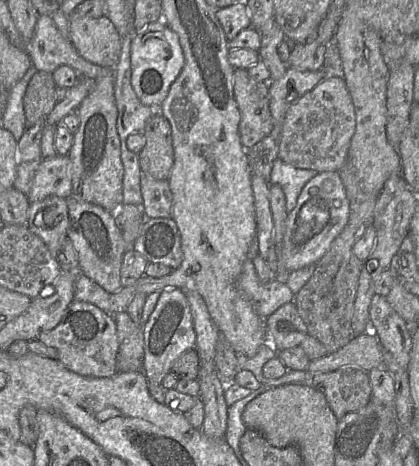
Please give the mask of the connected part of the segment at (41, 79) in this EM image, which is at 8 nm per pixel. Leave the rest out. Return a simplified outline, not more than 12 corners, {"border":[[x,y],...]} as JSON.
{"border":[[37,71],[26,88],[26,128],[55,107],[52,73]]}

